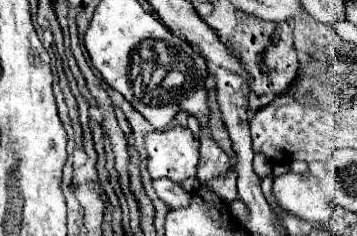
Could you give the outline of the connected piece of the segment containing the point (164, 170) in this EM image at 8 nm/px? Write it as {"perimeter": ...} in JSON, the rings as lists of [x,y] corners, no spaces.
{"perimeter":[[[171,126],[167,130],[147,132],[143,140],[147,150],[147,170],[153,180],[169,178],[181,182],[195,176],[199,140],[193,138],[189,128]]]}

